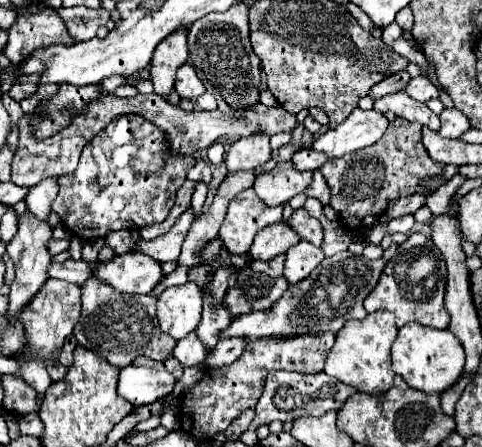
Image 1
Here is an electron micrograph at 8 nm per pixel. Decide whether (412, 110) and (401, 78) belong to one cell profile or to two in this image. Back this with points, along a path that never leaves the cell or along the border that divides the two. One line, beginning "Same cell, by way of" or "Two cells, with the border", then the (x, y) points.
Two cells, with the border (375, 102), (378, 99), (385, 97), (386, 95), (391, 95), (392, 93), (397, 93), (398, 91), (405, 90)

